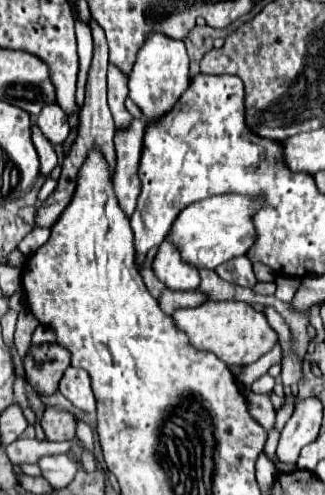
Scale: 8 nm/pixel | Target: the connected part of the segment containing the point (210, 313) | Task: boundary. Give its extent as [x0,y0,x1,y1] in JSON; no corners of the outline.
[172,302,278,366]

